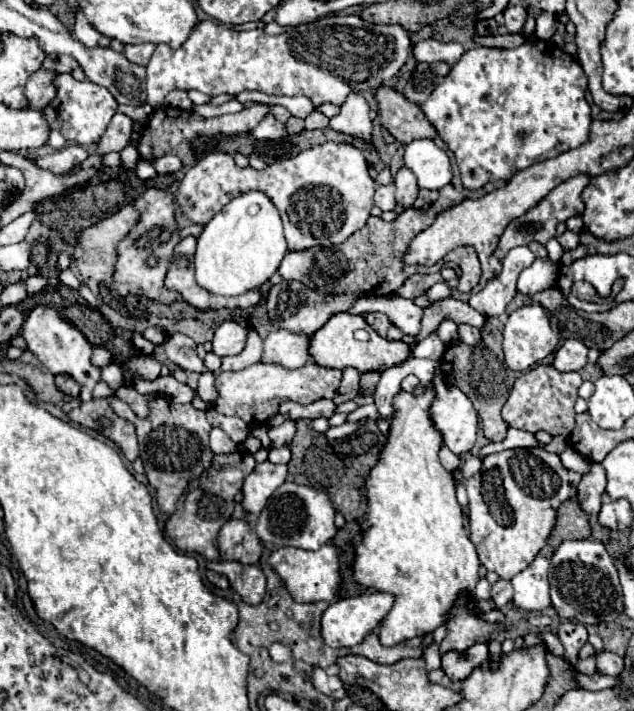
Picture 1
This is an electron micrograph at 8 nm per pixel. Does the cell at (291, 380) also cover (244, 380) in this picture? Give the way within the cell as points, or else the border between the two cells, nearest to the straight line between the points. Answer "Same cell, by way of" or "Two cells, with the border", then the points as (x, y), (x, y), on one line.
Same cell, by way of (267, 381)

